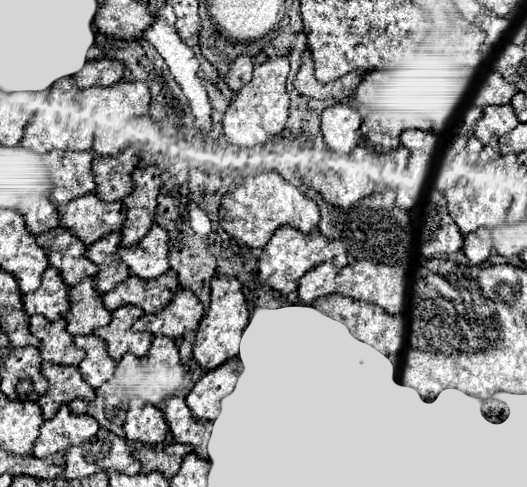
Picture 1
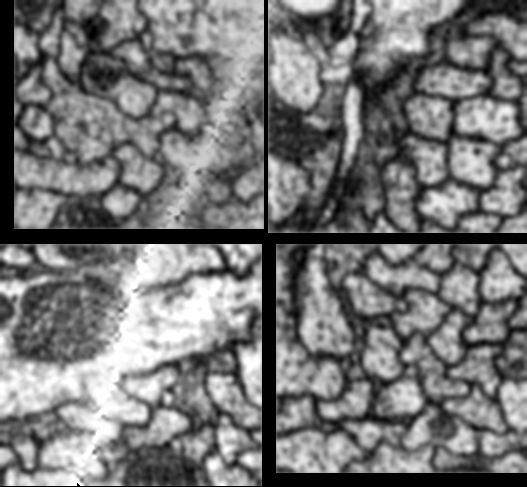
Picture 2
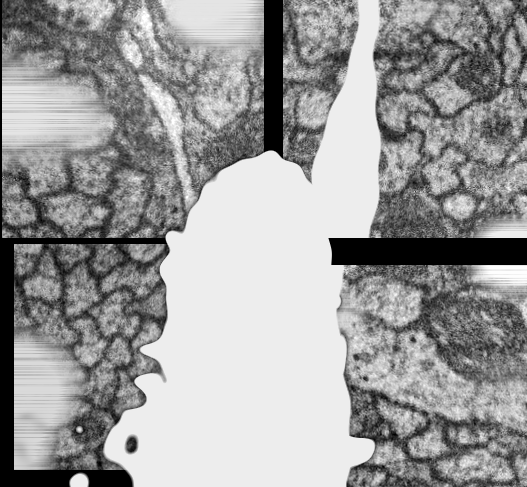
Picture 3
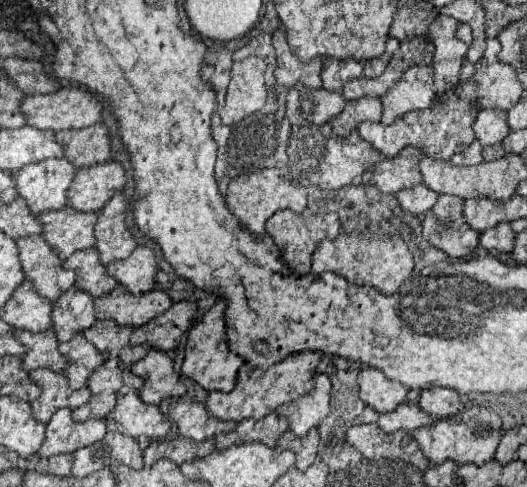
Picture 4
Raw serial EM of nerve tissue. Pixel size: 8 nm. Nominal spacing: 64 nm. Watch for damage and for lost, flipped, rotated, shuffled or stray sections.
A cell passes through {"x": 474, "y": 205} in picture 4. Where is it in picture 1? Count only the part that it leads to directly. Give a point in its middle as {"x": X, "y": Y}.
{"x": 482, "y": 205}

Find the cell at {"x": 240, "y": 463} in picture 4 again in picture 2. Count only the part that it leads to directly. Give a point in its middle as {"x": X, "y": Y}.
{"x": 317, "y": 457}

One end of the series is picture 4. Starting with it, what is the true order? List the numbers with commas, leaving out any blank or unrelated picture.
4, 2, 3, 1

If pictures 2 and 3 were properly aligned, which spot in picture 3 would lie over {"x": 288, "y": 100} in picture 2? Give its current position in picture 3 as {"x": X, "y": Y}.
{"x": 233, "y": 113}

